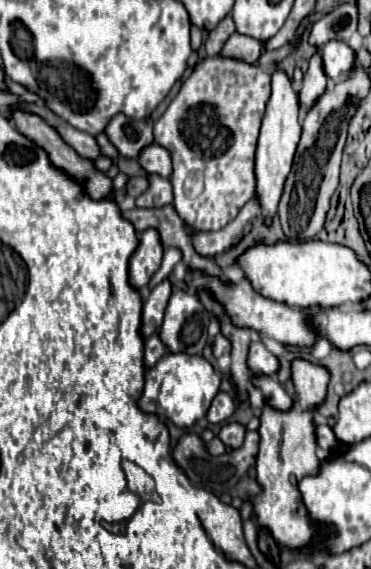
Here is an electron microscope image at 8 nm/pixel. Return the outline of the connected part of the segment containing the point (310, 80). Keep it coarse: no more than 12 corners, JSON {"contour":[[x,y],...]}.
{"contour":[[320,55],[310,59],[298,103],[310,109],[326,91]]}

